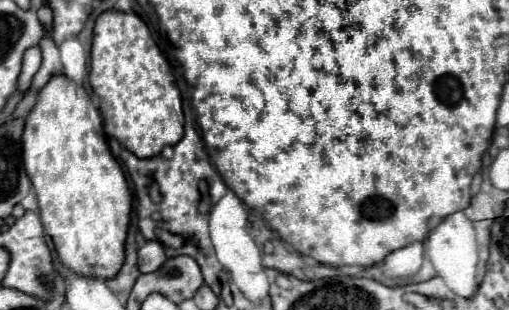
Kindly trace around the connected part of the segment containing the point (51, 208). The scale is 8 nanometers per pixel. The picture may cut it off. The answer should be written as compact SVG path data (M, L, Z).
M53 75L37 91L37 101L25 119L23 165L39 201L43 229L53 239L61 263L73 269L75 275L85 273L101 279L115 277L125 259L131 193L119 163L107 147L107 137L103 135L103 123L97 107L93 105L87 91L67 75Z

